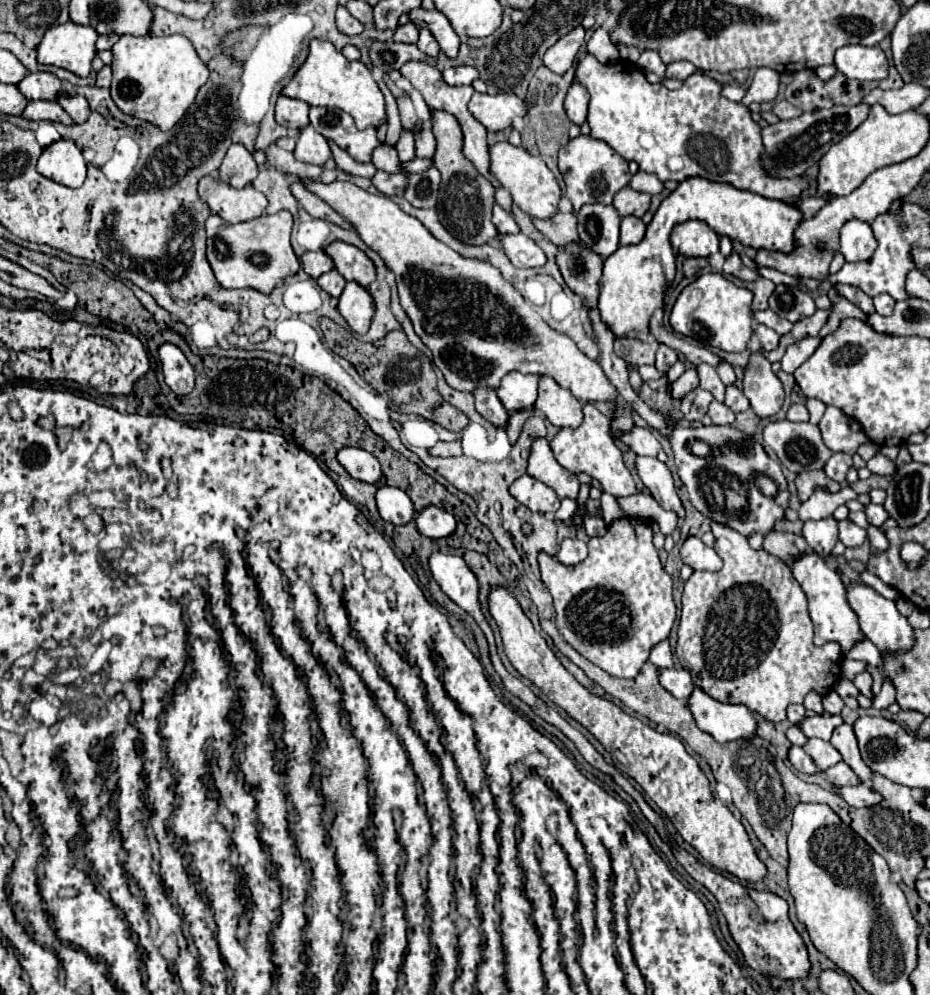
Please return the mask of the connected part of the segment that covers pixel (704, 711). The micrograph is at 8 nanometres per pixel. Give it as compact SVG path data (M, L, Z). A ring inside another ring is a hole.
M699 687L689 699L689 711L695 717L697 727L713 735L719 743L751 739L757 731L757 721L745 705L729 705L715 701Z

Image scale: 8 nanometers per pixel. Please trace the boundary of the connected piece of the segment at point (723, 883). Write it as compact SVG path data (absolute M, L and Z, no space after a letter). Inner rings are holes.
M677 849L677 853L673 853L673 855L695 881L703 883L715 895L715 899L719 901L719 907L727 919L729 933L731 933L733 941L739 945L739 949L745 957L745 963L751 969L779 977L779 979L807 977L807 973L809 973L807 949L803 945L801 935L795 931L793 923L789 921L787 901L783 897L769 893L769 891L753 891L753 889L749 895L749 891L741 883L735 883L735 881L723 877L721 873L715 873L707 865L701 865L685 849Z

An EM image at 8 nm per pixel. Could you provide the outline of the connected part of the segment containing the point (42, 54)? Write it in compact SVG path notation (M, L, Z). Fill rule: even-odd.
M73 21L51 27L37 45L37 61L41 65L55 65L79 77L87 77L97 53L97 37L99 35L93 27L77 25Z

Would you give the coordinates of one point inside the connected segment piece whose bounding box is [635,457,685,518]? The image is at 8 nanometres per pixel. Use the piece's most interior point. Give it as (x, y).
(657, 478)

